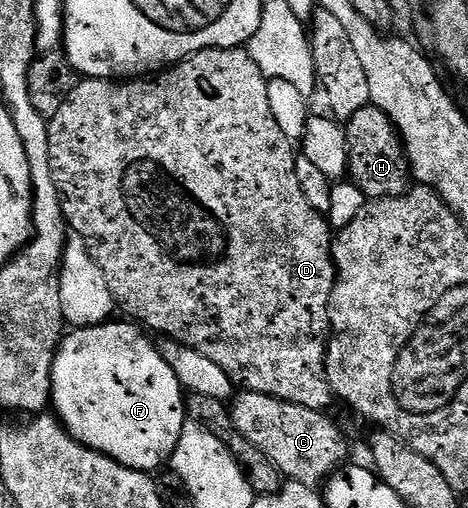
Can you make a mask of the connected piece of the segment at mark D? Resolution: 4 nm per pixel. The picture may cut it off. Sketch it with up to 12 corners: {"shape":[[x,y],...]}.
{"shape":[[248,50],[80,80],[124,318],[327,411],[333,230]]}

